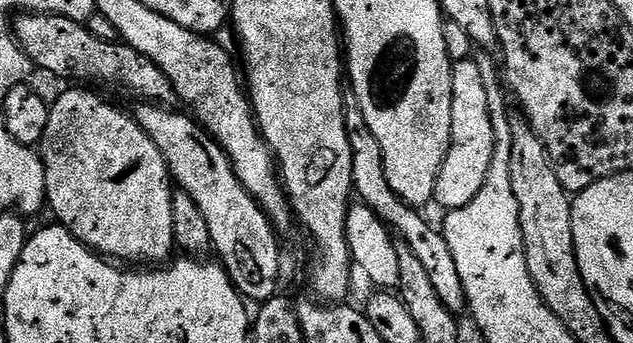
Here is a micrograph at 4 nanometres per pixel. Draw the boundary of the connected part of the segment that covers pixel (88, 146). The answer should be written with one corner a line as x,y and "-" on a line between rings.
72,86
69,92
64,92
55,101
51,101
48,109
48,121
46,122
46,134
42,134
38,145
40,153
40,161
44,164
46,170
46,201
47,207
52,207
52,212
60,227
65,228
70,234
74,234
74,238
78,238
93,252
105,257
111,258
116,262
124,262
120,260
129,260
132,266
160,266
169,259
167,258
176,248
176,239
174,238
174,206
172,205
172,194
174,191
174,181
168,171
168,164
162,158
162,154
158,150
158,146
154,146
154,142
146,134
146,130
142,130
142,126
136,121
135,115
123,112
120,108
115,108
108,100
103,100
96,92
87,92
87,87

